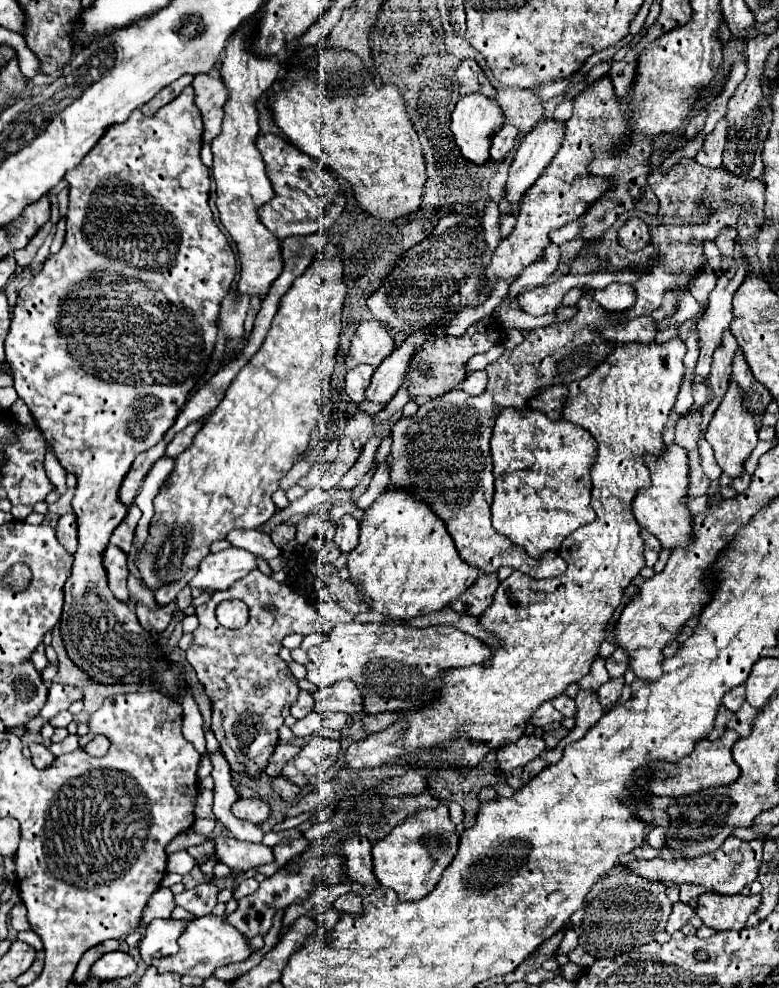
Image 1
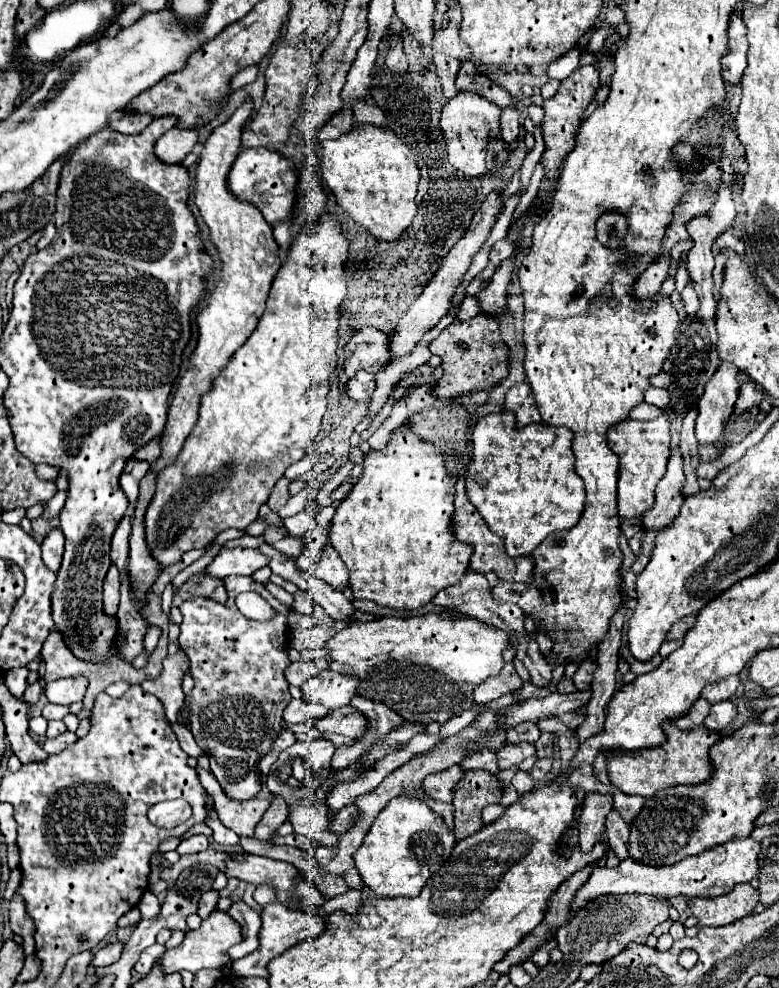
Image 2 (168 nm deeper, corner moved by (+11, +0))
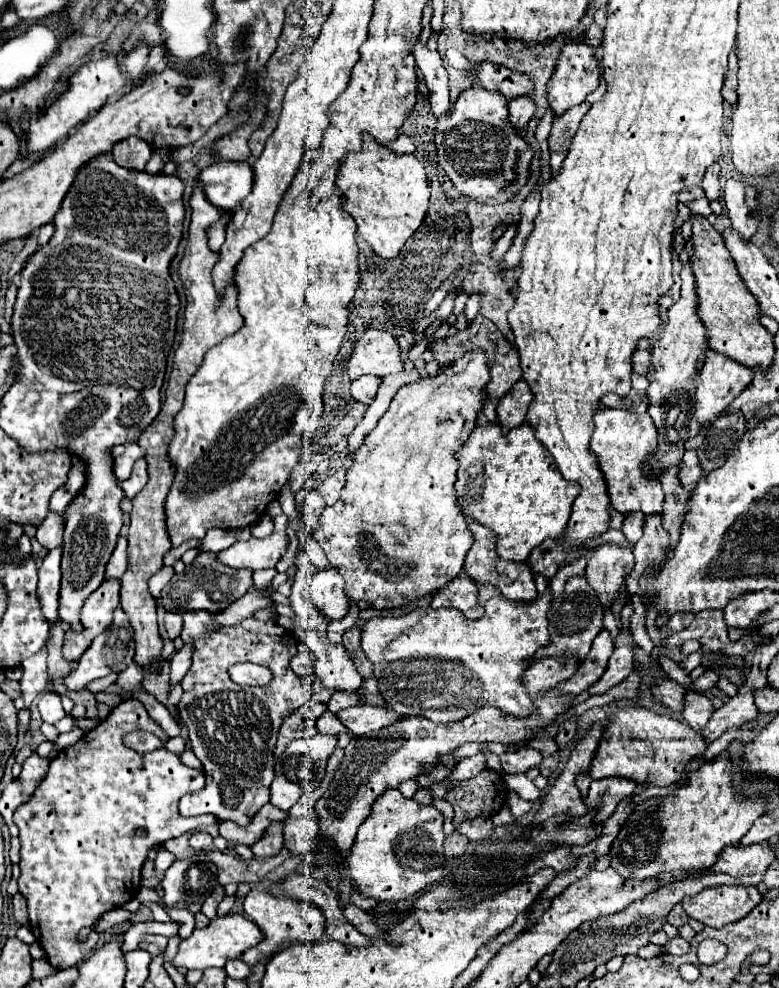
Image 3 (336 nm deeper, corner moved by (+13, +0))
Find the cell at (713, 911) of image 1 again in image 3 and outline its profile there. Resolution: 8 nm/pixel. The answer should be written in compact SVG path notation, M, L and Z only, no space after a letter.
M715 886L695 896L685 896L681 906L689 918L711 928L723 928L745 918L761 900L763 894L755 886Z

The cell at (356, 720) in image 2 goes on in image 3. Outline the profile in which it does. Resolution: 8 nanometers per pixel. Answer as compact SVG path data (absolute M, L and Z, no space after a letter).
M353 706L347 710L341 710L337 714L337 718L355 734L355 736L363 736L369 734L373 730L381 730L389 724L395 724L397 720L401 720L403 716L399 716L395 710L391 708L379 708L379 706Z

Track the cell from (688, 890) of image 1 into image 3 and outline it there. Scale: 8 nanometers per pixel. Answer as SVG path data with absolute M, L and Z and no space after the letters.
M677 904L677 906L673 906L673 910L669 912L667 922L669 922L669 924L673 924L675 928L681 928L683 924L687 924L687 922L689 922L689 916L687 916L687 914L683 912L683 908Z

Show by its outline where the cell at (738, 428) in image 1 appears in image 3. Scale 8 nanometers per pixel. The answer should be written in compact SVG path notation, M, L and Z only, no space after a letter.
M707 350L705 352L705 360L703 360L703 366L699 370L699 376L695 378L695 384L697 384L697 390L695 390L695 418L699 420L699 424L707 424L707 422L713 422L725 408L727 404L737 398L745 386L749 386L749 382L753 380L753 370L749 370L747 366L741 366L737 360L725 356L725 354L719 354L715 350Z

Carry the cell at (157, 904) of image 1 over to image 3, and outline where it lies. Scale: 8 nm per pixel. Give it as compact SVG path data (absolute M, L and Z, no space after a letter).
M145 936L141 942L139 942L139 948L143 948L145 952L149 952L151 956L159 956L167 946L167 940L161 938L161 936Z

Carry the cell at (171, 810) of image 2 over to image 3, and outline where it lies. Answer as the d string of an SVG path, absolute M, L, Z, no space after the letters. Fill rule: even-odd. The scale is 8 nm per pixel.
M187 610L183 612L185 628L181 632L181 638L185 642L195 644L195 654L193 654L193 664L185 678L181 680L183 686L183 696L177 704L181 722L189 730L189 744L203 764L207 784L203 790L187 794L179 802L179 812L183 816L201 816L201 814L213 814L219 820L229 820L235 822L237 826L247 826L251 818L257 814L257 810L269 802L271 792L269 786L275 778L275 742L277 742L277 732L283 722L291 712L295 712L301 704L309 700L309 692L301 678L291 670L289 662L297 654L297 640L289 638L289 632L281 628L277 622L257 622L257 618L245 618L241 624L233 628L221 628L219 632L207 632L207 622L213 618L213 614L199 610ZM237 662L255 662L271 668L275 674L273 682L267 688L261 686L239 686L231 682L227 668Z

